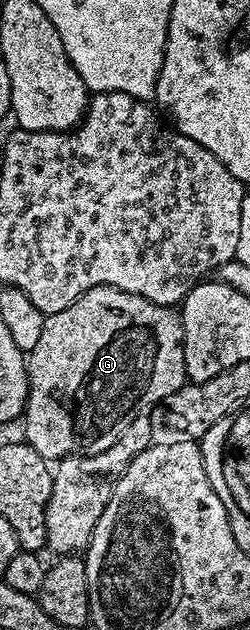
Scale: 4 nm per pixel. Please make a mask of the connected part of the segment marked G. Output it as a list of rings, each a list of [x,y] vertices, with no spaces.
[[[100,285],[91,291],[87,291],[71,307],[67,307],[58,313],[51,313],[45,317],[45,326],[39,337],[39,343],[35,344],[32,352],[27,357],[29,370],[29,397],[25,401],[23,422],[25,421],[24,440],[39,455],[50,463],[56,463],[63,457],[90,457],[99,455],[99,451],[107,451],[137,422],[138,417],[154,407],[160,406],[175,391],[179,391],[187,384],[185,375],[185,340],[183,339],[183,327],[180,316],[170,306],[151,303],[139,295],[131,295],[127,291],[112,289],[109,285]]]

